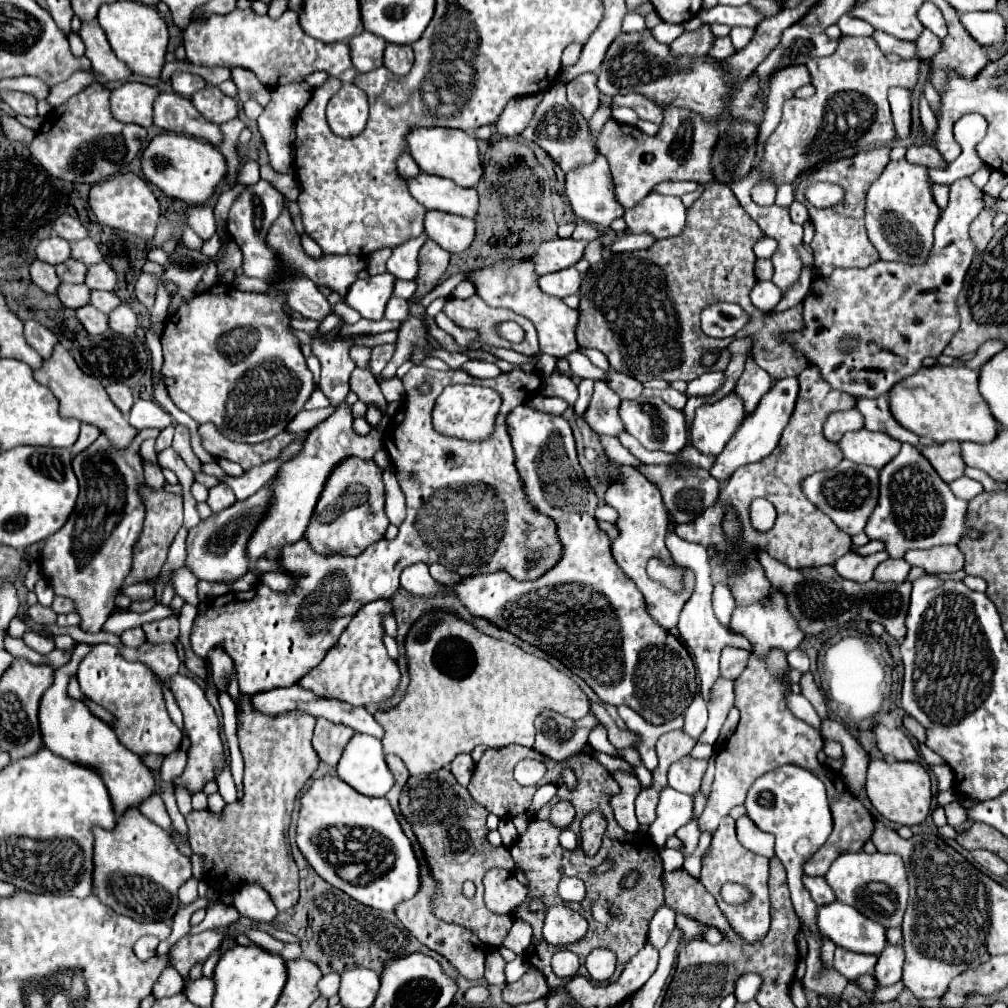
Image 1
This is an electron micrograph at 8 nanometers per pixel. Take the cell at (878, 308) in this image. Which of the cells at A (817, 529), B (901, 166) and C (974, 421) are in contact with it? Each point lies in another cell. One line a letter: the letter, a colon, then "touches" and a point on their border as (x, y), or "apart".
A: touches (830, 383)
B: touches (928, 253)
C: touches (902, 379)

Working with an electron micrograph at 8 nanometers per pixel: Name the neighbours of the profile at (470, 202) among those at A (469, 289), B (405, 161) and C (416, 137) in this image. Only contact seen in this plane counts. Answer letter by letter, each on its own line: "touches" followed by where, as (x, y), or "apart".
A: apart
B: touches (412, 177)
C: touches (448, 178)

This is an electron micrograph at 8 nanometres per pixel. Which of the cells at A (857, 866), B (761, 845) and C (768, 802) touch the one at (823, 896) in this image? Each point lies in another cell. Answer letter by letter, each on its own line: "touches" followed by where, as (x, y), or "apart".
A: touches (830, 887)
B: apart
C: touches (808, 892)

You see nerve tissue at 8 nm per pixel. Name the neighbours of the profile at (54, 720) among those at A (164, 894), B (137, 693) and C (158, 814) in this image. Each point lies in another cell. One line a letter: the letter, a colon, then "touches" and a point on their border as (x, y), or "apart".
A: touches (126, 809)
B: touches (122, 743)
C: touches (145, 798)

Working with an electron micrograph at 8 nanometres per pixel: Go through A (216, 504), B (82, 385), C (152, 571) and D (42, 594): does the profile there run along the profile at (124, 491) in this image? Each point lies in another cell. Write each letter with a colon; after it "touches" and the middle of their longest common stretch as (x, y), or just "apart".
A: apart
B: touches (114, 447)
C: touches (139, 534)
D: touches (49, 585)

